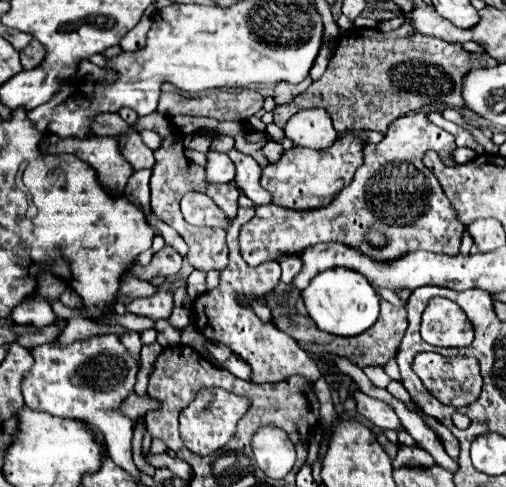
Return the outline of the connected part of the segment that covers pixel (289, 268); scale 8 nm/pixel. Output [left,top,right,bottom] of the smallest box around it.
[277,256,301,284]

